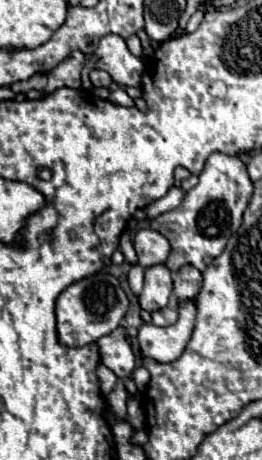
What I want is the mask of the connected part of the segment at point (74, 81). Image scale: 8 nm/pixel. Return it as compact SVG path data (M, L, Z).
M72 51L56 69L48 73L48 85L44 89L46 95L54 93L60 87L72 87L72 89L82 89L80 83L80 69L84 67L86 57L80 51Z

